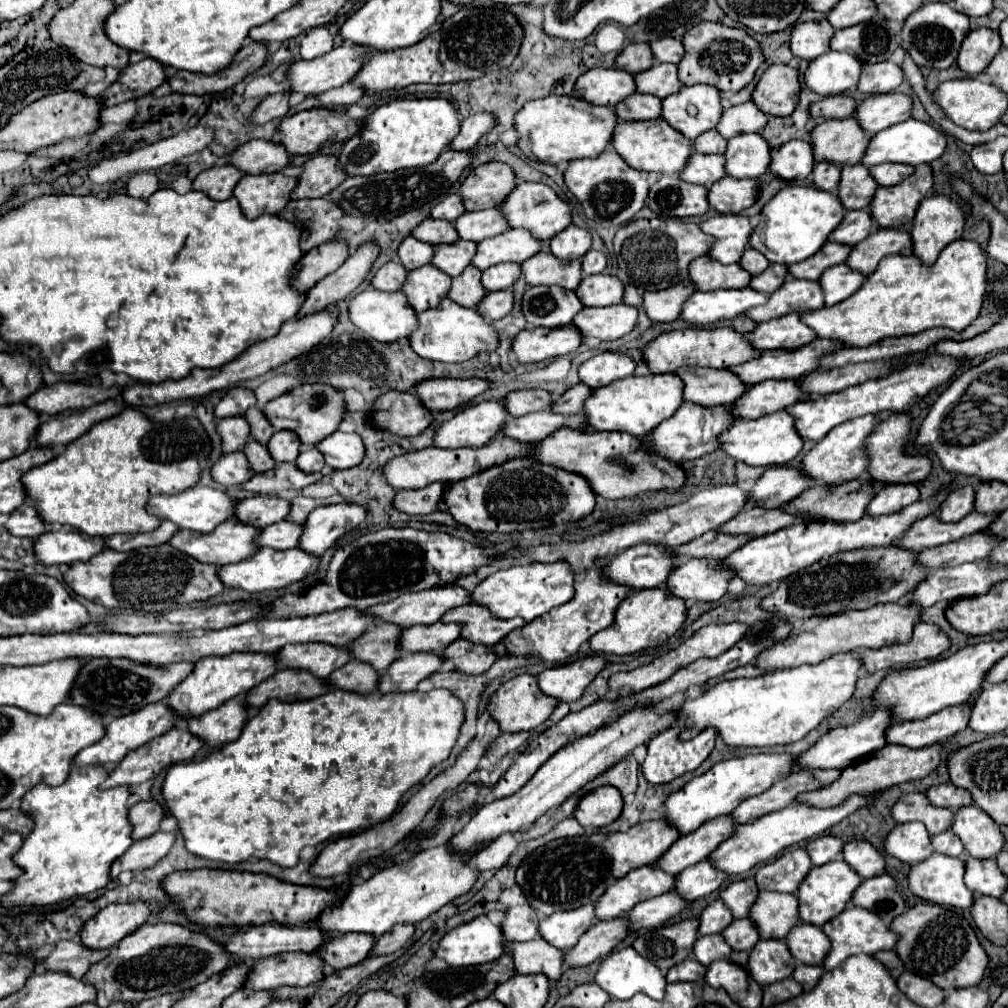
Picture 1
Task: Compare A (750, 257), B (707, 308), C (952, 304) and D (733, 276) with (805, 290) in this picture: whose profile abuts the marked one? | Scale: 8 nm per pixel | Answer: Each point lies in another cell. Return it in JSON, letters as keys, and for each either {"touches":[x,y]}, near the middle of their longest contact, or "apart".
{"A":"apart","B":{"touches":[757,306]},"C":{"touches":[814,310]},"D":"apart"}

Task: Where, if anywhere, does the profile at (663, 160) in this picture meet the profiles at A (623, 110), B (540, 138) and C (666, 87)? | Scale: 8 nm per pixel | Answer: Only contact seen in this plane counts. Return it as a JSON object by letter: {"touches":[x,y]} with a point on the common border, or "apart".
{"A":{"touches":[640,120]},"B":{"touches":[613,133]},"C":"apart"}

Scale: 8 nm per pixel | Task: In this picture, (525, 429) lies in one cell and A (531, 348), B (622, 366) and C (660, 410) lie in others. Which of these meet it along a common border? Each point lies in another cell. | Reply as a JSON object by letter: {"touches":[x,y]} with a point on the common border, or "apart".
{"A":"apart","B":"apart","C":{"touches":[587,420]}}

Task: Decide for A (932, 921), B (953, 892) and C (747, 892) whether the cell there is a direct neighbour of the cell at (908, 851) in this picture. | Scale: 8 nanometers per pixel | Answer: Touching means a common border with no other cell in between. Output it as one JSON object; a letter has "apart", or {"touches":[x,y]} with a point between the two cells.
{"A":"apart","B":{"touches":[924,859]},"C":"apart"}

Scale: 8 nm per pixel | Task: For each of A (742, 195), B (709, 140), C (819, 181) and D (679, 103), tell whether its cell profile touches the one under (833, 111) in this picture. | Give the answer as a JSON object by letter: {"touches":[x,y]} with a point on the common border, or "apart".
{"A":"apart","B":"apart","C":"apart","D":"apart"}

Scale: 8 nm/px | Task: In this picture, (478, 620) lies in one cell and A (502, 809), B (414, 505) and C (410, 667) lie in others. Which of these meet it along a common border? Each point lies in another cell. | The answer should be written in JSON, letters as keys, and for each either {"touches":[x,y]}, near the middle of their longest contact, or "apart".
{"A":"apart","B":"apart","C":"apart"}

